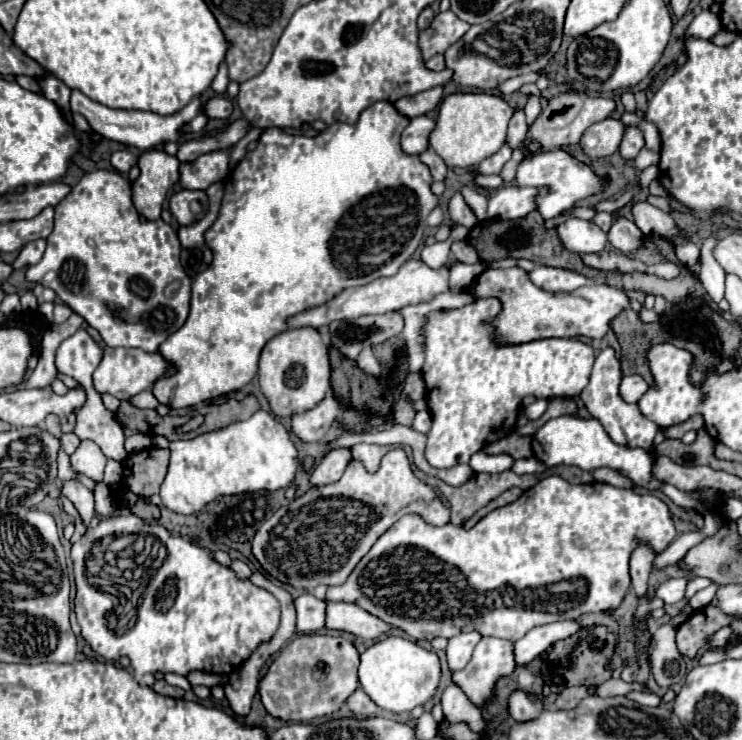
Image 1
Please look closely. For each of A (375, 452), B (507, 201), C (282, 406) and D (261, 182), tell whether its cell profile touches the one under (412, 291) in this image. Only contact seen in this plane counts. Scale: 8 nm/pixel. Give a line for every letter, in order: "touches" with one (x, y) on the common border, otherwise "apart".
A: apart
B: apart
C: touches (305, 326)
D: touches (344, 290)

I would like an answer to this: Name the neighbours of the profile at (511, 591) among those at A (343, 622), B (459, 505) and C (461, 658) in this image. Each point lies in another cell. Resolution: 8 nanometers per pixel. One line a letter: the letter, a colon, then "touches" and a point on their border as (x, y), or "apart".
A: touches (363, 610)
B: touches (456, 524)
C: touches (466, 631)

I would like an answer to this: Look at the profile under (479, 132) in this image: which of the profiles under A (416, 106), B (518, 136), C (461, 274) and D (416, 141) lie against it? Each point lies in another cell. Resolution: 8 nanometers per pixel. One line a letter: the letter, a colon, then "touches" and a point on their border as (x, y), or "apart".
A: touches (439, 104)
B: touches (508, 125)
C: apart
D: touches (432, 130)

